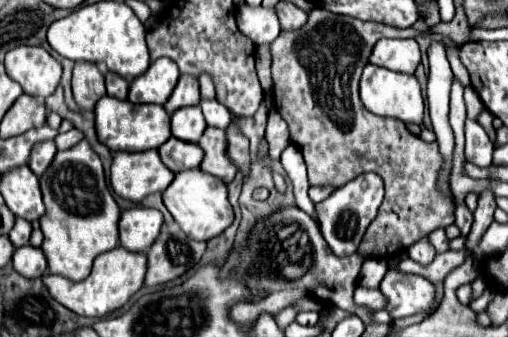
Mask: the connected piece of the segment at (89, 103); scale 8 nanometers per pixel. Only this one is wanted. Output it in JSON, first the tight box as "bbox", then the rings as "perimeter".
{"bbox":[73,63,105,111],"perimeter":[[[77,63],[75,69],[73,69],[73,97],[79,105],[79,109],[83,111],[93,111],[95,109],[95,103],[105,95],[105,79],[103,79],[103,73],[99,71],[99,67],[95,63]]]}

